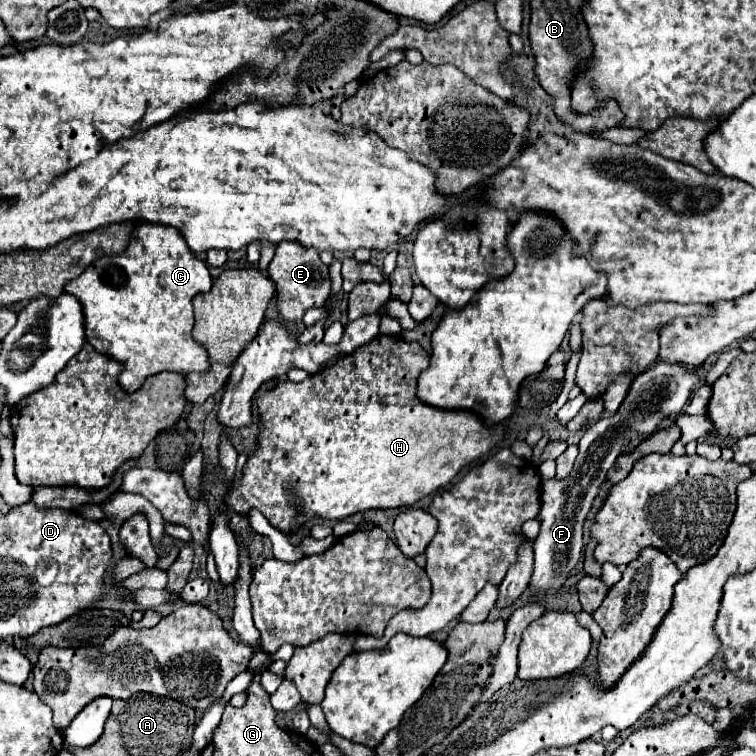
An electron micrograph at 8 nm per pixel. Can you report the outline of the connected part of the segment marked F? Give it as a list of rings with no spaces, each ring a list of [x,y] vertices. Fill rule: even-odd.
[[[658,363],[650,367],[648,373],[642,373],[632,381],[632,387],[616,415],[600,419],[584,431],[578,443],[580,453],[576,457],[570,475],[564,479],[542,481],[540,535],[534,541],[534,571],[528,583],[530,595],[546,597],[546,595],[556,595],[562,589],[564,581],[568,579],[568,575],[582,557],[582,545],[584,545],[582,527],[588,517],[588,511],[592,509],[600,485],[606,481],[608,469],[614,465],[616,457],[620,457],[624,441],[638,433],[652,433],[664,417],[682,413],[696,383],[698,375],[694,371],[686,371],[680,365]]]

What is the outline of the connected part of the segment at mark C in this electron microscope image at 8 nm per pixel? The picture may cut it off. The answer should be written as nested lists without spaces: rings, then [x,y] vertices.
[[[136,221],[128,249],[88,265],[82,275],[64,285],[64,293],[76,295],[82,305],[86,341],[124,365],[118,383],[126,393],[134,393],[146,377],[162,371],[186,375],[208,369],[206,349],[192,339],[192,297],[210,287],[206,263],[188,249],[174,227]]]

